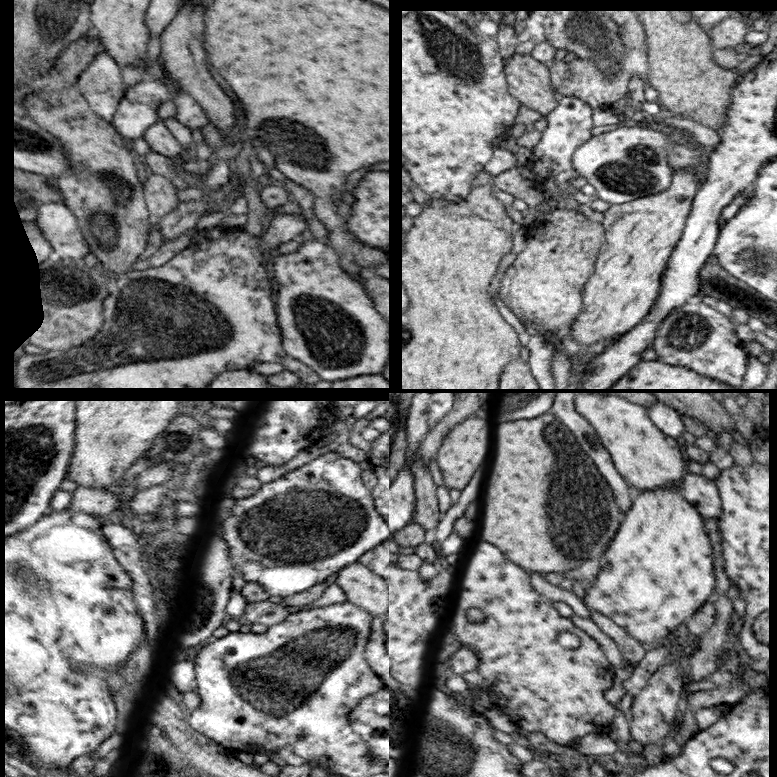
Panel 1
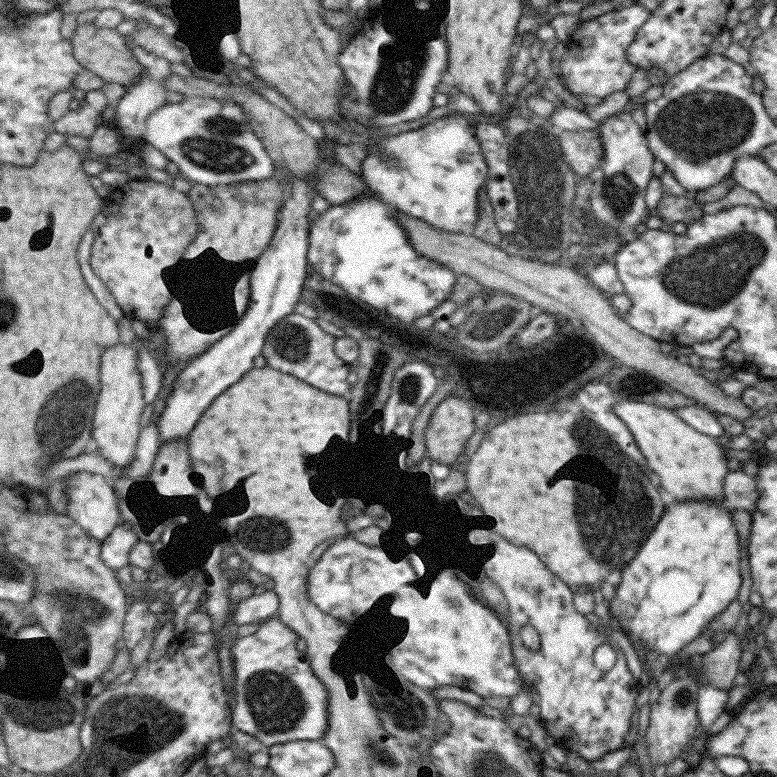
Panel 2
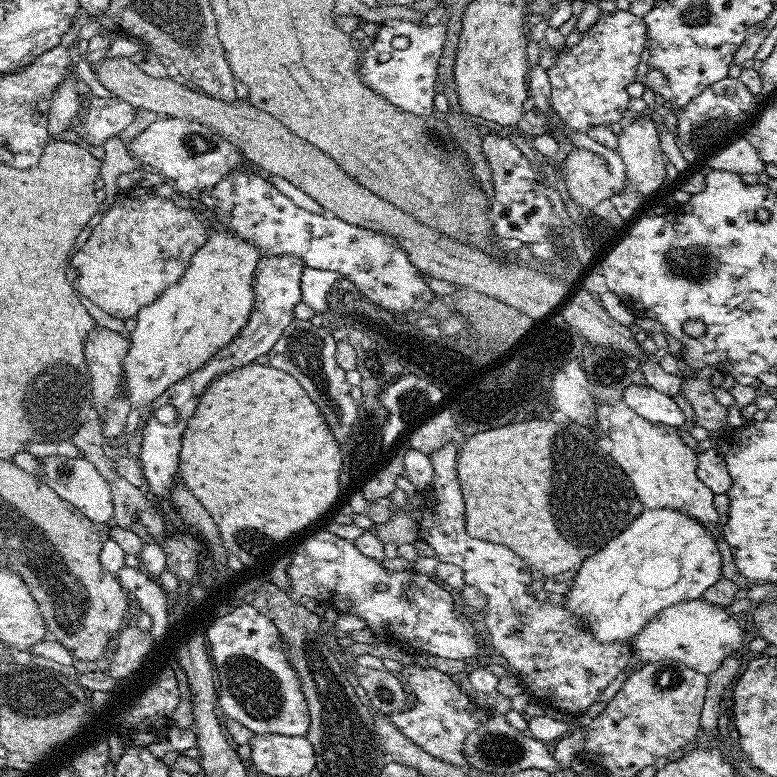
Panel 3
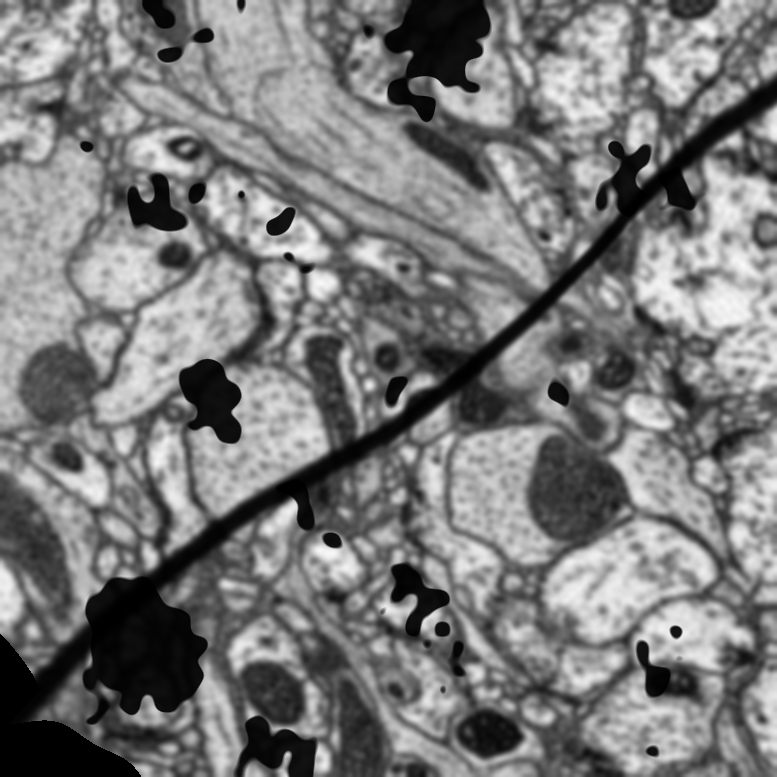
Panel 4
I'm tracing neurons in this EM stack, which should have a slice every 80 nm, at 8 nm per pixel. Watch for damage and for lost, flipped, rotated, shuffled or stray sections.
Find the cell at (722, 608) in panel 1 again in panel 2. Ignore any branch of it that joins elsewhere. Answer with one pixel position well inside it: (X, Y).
(721, 666)

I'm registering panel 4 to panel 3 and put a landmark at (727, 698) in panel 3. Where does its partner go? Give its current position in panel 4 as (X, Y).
(741, 699)

